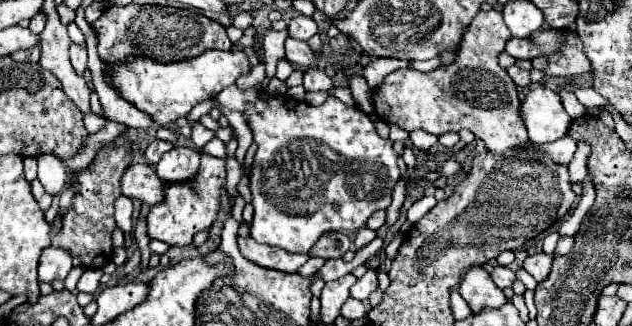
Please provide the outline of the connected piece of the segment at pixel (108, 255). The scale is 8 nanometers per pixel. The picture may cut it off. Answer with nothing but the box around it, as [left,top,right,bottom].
[52,132,132,268]

